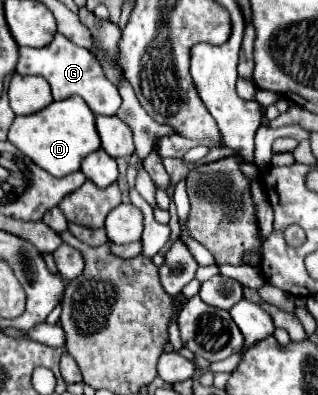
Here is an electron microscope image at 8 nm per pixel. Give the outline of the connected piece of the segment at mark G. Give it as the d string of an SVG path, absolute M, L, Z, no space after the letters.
M56 34L52 44L44 48L20 48L20 60L18 60L16 72L18 74L38 74L46 78L52 88L54 100L64 100L74 94L82 96L94 114L114 116L122 104L118 88L106 78L100 62L94 60L88 50L72 44L62 34Z

